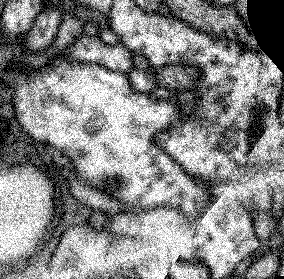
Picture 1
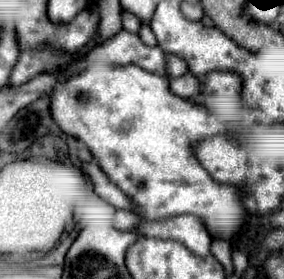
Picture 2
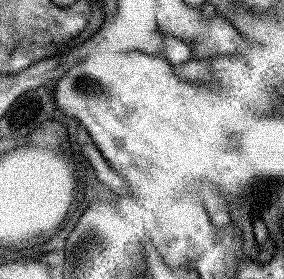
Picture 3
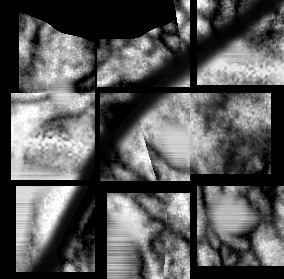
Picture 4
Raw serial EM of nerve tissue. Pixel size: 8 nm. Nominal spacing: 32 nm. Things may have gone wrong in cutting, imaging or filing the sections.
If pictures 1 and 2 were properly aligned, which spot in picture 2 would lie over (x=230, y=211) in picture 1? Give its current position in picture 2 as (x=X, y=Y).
(x=206, y=266)

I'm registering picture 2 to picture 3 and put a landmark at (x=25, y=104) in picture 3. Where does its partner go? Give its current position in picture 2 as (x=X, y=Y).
(x=23, y=119)

